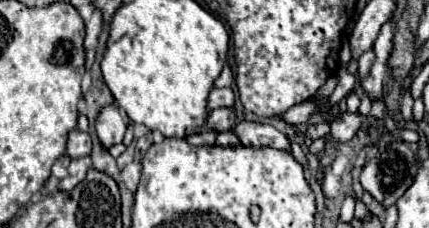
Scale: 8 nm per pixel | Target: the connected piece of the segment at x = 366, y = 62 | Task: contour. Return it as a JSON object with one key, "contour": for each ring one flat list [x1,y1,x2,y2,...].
{"contour":[[367,51,367,53,363,53,359,57,359,71,357,71,359,73,359,79,365,79,369,75,373,61,375,61,375,53,373,51]]}

